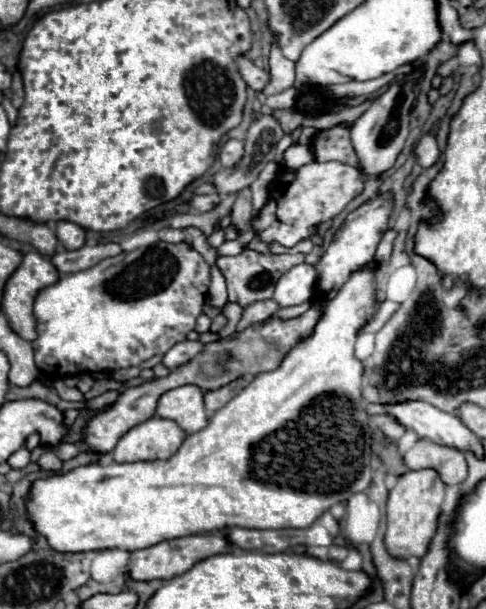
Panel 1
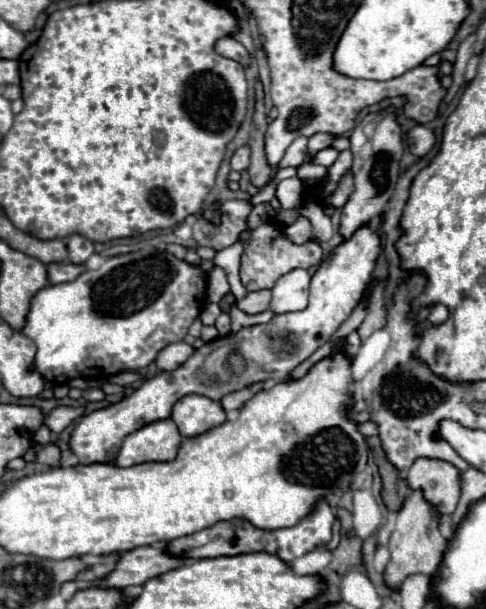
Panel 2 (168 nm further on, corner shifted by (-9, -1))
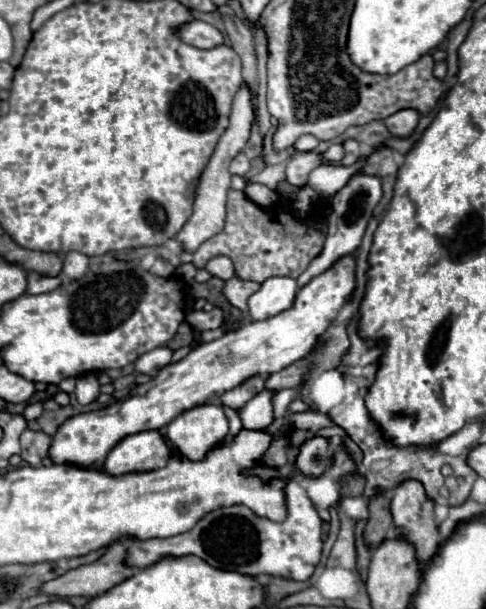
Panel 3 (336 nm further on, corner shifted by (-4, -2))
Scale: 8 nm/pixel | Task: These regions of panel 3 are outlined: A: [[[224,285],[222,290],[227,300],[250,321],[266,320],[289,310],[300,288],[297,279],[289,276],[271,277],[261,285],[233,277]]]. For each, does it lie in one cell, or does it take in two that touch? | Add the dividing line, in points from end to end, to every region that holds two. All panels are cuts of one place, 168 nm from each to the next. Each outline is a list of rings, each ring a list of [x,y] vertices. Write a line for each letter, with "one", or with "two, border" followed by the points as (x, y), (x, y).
A: two, border (260, 285), (247, 301), (248, 315)

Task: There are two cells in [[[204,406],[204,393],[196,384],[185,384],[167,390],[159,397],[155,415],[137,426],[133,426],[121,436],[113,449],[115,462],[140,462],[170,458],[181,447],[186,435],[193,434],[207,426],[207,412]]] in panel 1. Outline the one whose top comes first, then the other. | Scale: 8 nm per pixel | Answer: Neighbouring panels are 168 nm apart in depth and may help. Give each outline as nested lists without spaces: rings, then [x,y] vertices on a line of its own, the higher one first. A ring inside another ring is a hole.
[[[185,384],[159,397],[155,415],[174,420],[189,435],[207,426],[205,410],[203,390],[196,384]]]
[[[156,415],[133,426],[113,449],[115,462],[140,462],[170,458],[185,440],[186,432],[174,420]]]

